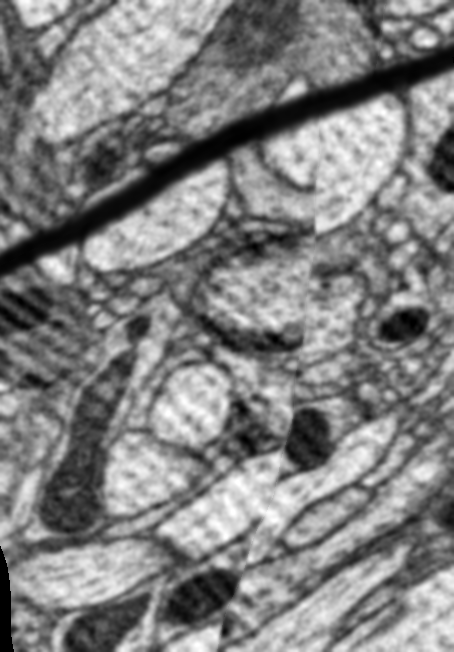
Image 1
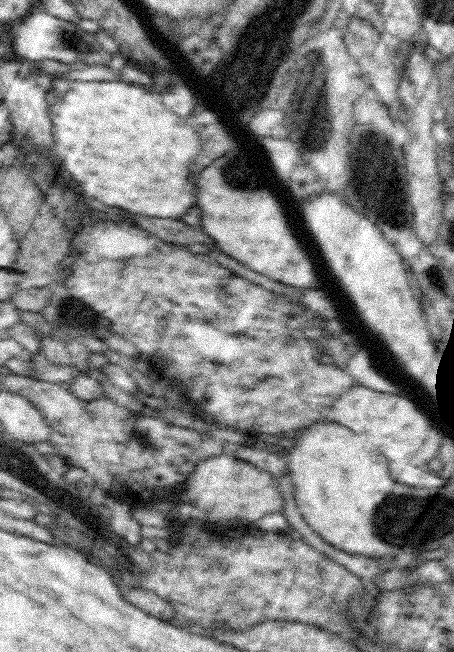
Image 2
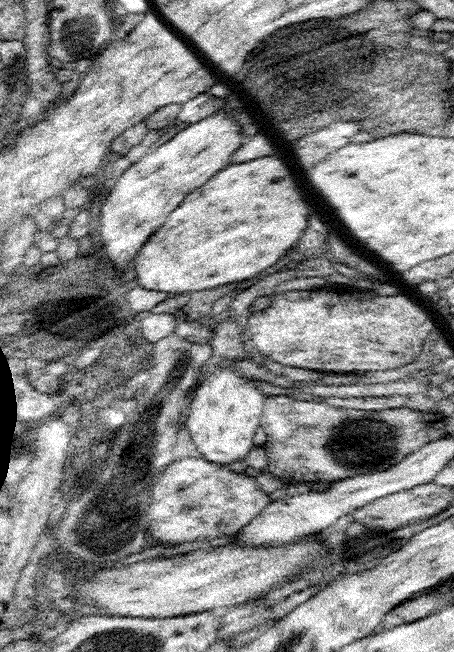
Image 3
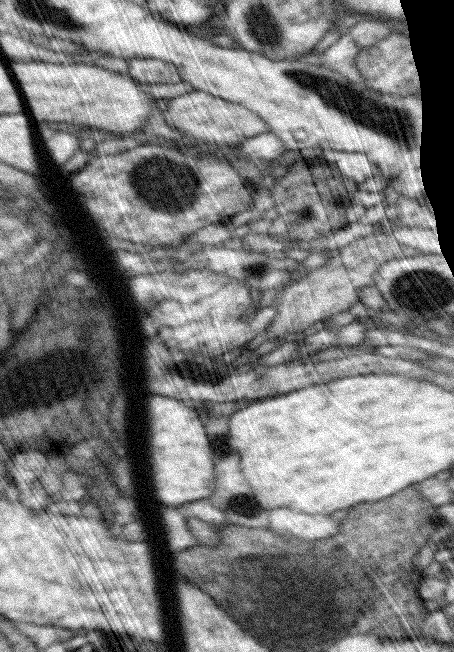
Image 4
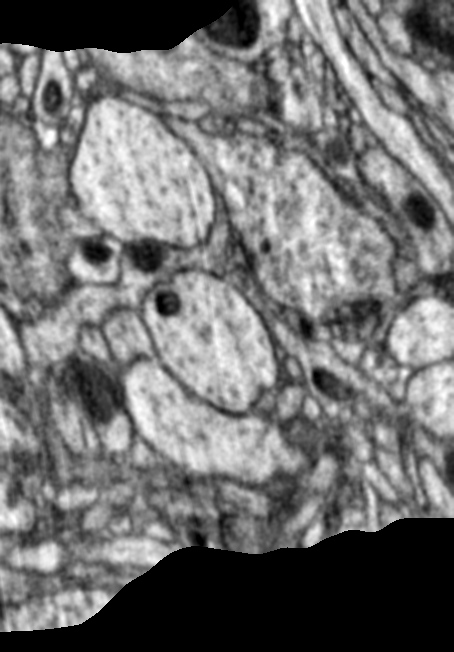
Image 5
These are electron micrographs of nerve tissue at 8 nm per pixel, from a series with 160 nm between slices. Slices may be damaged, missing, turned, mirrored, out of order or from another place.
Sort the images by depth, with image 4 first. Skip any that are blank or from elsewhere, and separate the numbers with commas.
4, 3, 1, 5, 2

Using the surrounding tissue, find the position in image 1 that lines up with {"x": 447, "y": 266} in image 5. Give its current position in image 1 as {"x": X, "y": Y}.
{"x": 266, "y": 427}

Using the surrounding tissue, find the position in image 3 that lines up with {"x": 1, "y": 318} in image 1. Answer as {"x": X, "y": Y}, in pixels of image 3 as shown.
{"x": 57, "y": 328}

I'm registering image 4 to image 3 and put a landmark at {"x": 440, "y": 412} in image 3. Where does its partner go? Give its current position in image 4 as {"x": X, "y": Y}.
{"x": 253, "y": 205}

